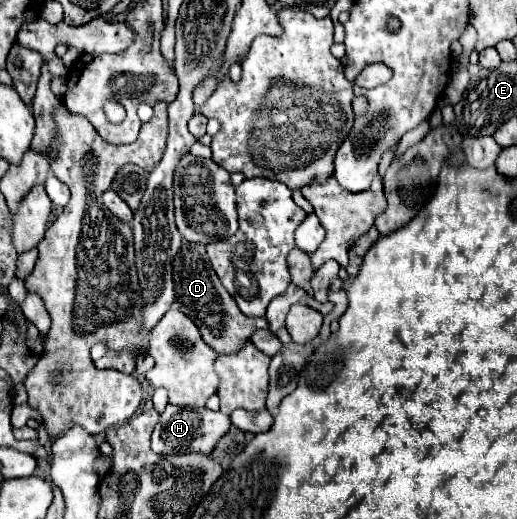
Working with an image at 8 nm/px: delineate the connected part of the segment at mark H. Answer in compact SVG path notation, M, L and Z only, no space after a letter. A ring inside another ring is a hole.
M167 405L161 413L153 437L151 447L155 453L187 453L187 451L199 451L199 453L211 453L215 443L229 431L231 421L229 415L223 415L221 411L209 411L207 407L193 409L193 407L179 407L179 405Z

